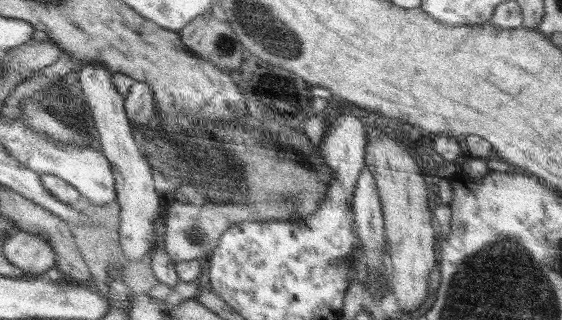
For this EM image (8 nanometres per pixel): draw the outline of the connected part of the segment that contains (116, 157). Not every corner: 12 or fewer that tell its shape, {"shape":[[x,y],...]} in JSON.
{"shape":[[100,62],[77,69],[121,207],[118,243],[142,260],[160,198],[125,96]]}

